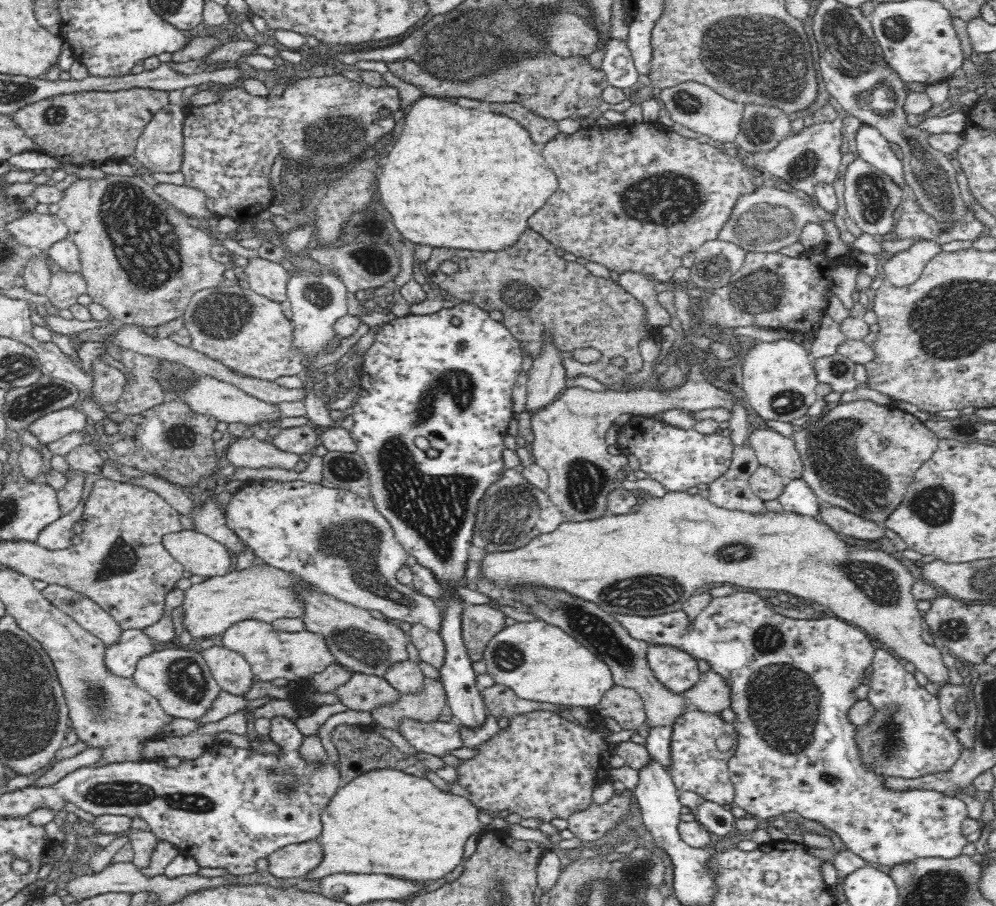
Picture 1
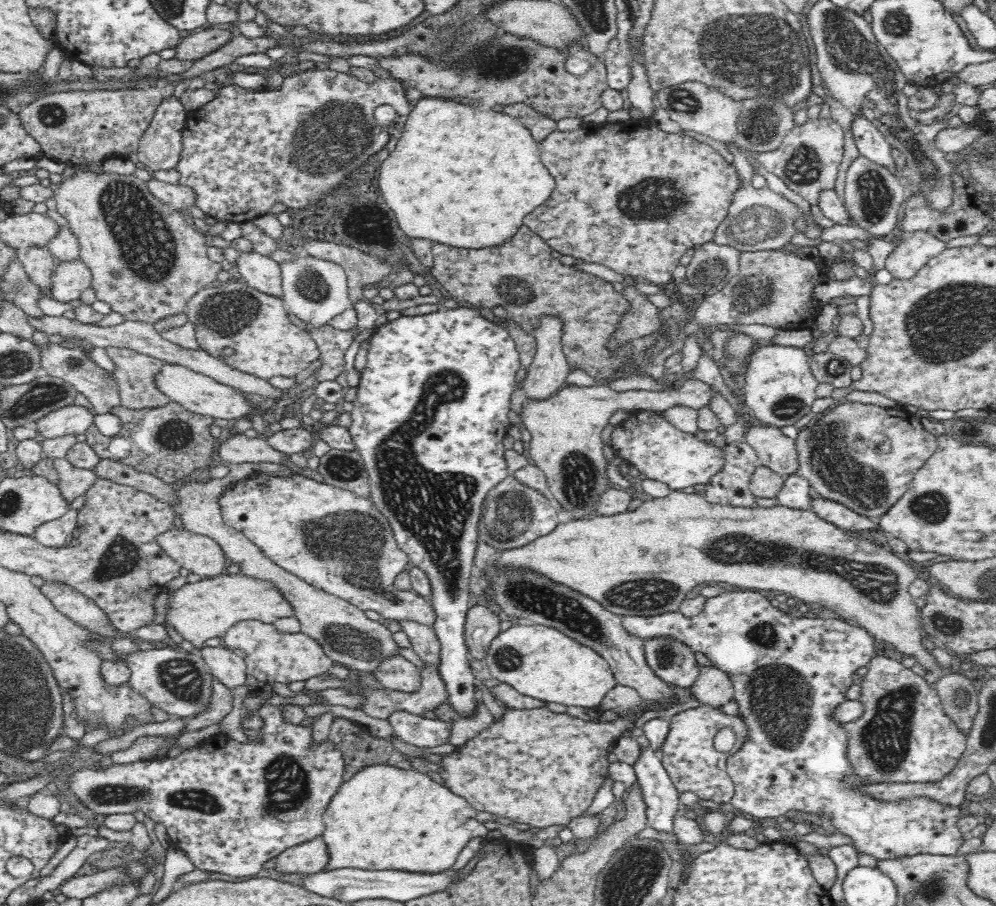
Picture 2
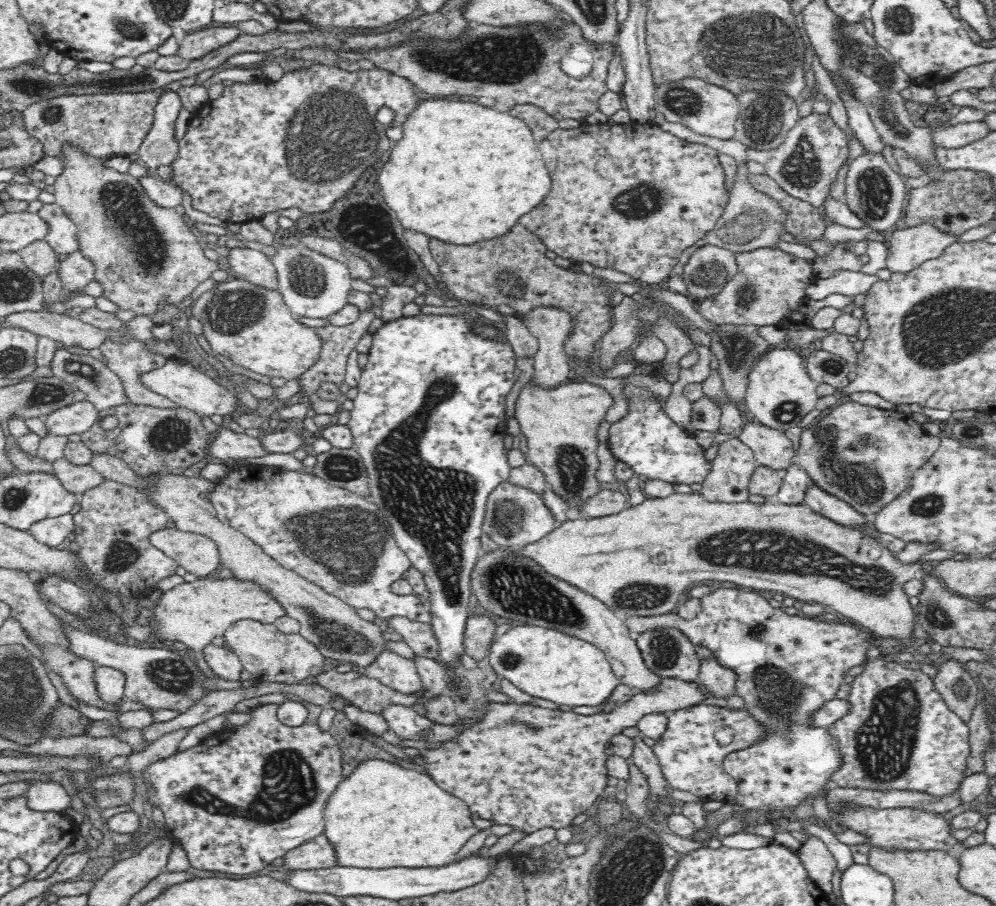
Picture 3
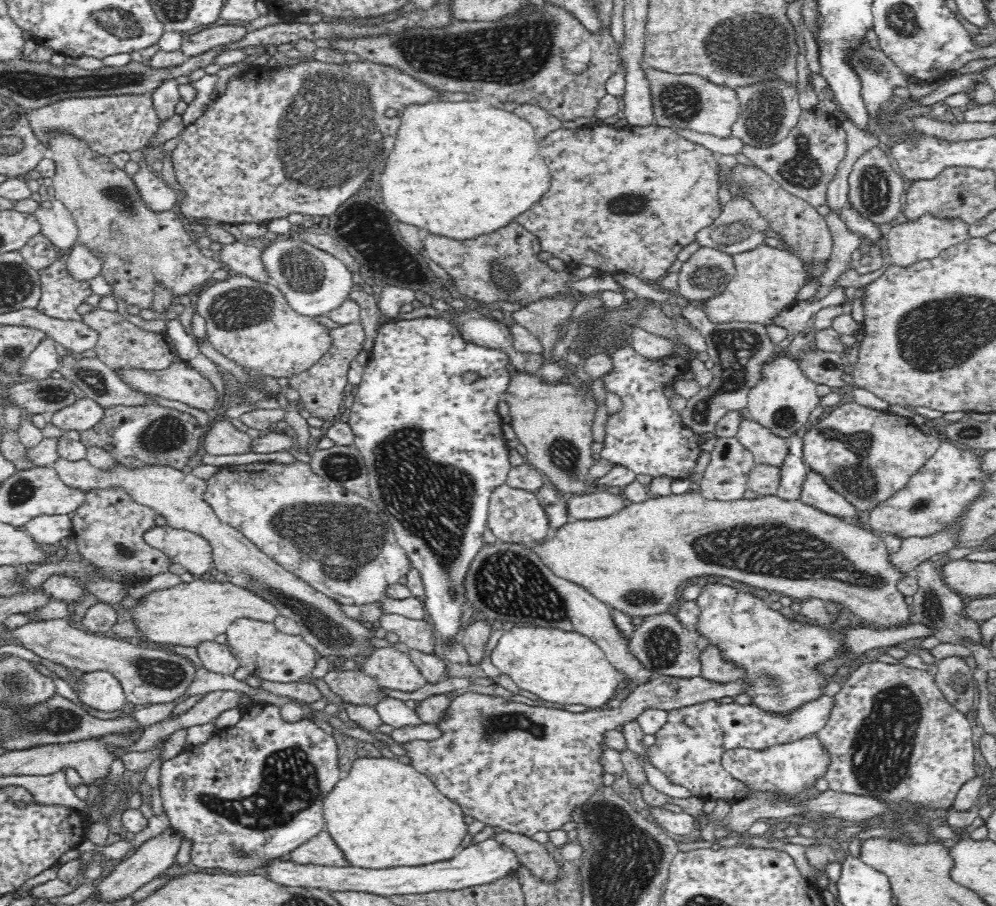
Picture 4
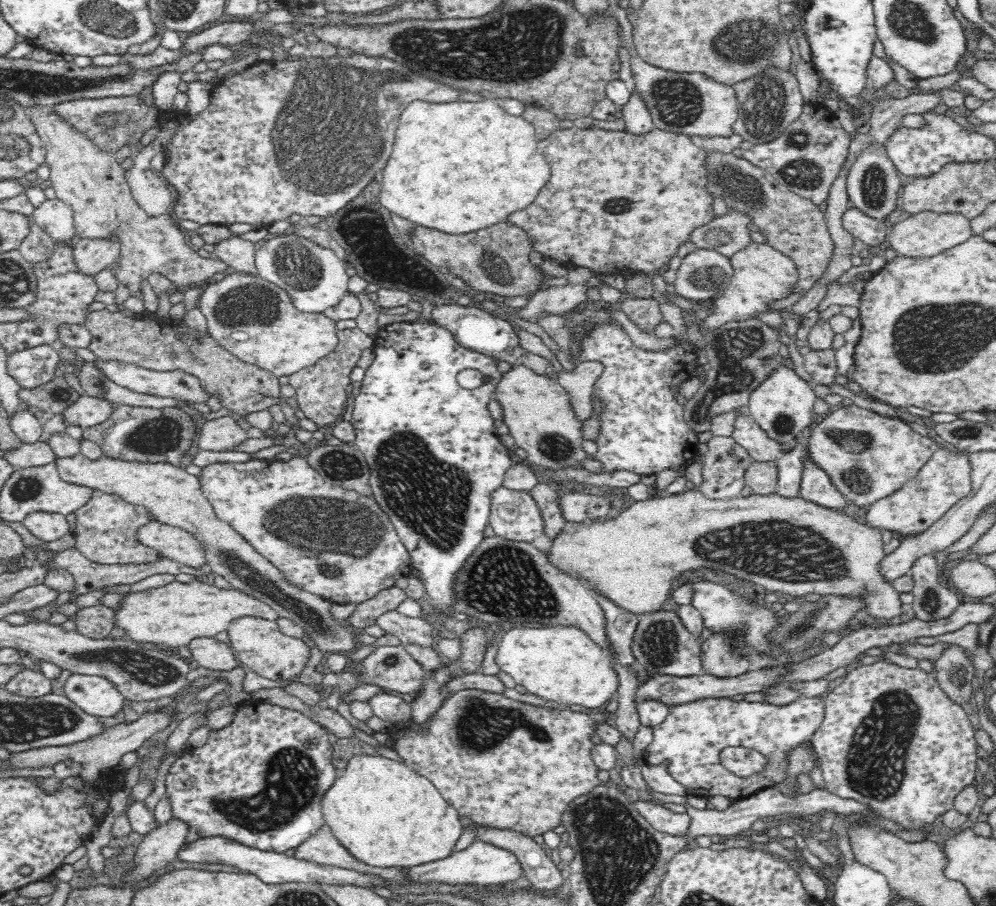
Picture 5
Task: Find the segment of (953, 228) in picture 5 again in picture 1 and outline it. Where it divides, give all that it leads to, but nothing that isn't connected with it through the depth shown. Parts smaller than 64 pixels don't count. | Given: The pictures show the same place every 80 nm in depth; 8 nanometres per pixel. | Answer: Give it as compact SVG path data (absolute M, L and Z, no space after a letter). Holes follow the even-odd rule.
M915 240L910 248L883 261L886 283L896 289L914 285L922 276L926 264L940 252L940 245L931 240Z

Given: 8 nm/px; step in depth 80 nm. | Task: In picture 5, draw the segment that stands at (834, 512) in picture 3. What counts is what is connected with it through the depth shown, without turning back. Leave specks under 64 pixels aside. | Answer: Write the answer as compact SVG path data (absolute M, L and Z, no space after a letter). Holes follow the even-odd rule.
M807 455L799 496L828 510L836 512L848 510L845 496L833 485L830 477L819 469Z

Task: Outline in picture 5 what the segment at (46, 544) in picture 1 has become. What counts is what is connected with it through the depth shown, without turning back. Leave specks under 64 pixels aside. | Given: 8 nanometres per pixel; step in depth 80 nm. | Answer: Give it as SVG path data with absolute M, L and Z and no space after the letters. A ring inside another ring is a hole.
M37 511L28 514L23 521L32 536L44 542L52 542L70 532L70 524L63 514Z

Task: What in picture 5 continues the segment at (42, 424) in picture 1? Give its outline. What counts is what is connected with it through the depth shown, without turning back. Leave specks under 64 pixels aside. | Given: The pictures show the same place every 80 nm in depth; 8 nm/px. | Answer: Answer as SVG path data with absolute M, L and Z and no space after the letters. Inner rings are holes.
M82 395L61 412L62 422L66 427L78 426L83 430L90 429L108 420L114 406L107 400Z

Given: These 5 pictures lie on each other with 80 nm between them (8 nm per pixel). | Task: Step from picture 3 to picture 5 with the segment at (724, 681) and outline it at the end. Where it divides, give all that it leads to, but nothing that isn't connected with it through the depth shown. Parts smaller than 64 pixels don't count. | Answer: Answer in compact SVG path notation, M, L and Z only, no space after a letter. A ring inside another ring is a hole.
M712 635L701 645L701 664L706 675L716 678L734 678L748 673L749 660L734 655L726 638Z

